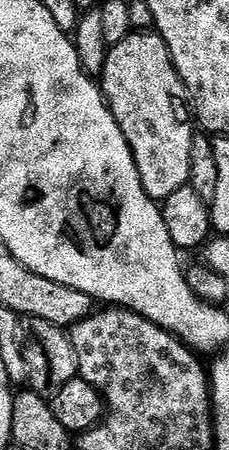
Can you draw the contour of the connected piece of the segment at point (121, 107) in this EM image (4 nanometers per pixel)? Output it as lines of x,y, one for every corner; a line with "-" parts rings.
131,31
127,39
112,46
105,56
105,66
99,78
101,92
109,102
109,110
115,115
123,135
133,152
139,179
151,200
165,201
175,191
189,183
191,171
191,143
195,136
191,124
191,109
187,104
185,85
173,66
167,43
156,31

